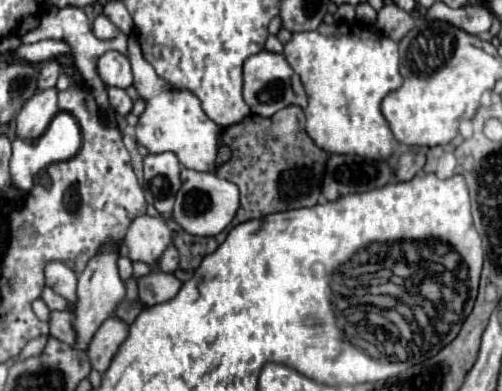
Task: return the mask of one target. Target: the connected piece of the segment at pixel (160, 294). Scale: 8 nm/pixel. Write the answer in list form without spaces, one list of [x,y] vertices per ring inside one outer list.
[[[152,271],[136,281],[138,281],[140,303],[144,307],[154,307],[158,303],[170,301],[178,293],[178,289],[182,287],[182,283],[174,275],[158,273],[158,271]]]

